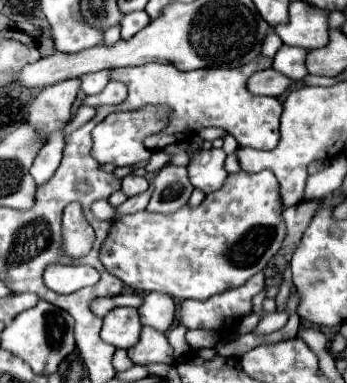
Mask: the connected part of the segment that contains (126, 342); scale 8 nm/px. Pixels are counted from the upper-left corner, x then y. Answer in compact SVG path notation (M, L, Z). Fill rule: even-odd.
M117 307L109 311L103 319L101 339L121 349L129 349L139 341L141 321L135 307Z

